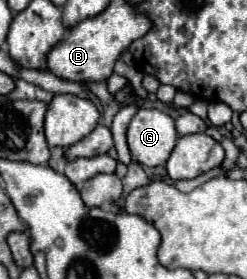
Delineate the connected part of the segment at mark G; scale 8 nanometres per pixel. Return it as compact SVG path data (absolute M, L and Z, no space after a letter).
M140 108L128 126L128 148L136 162L156 168L164 164L178 140L174 120L156 108Z

